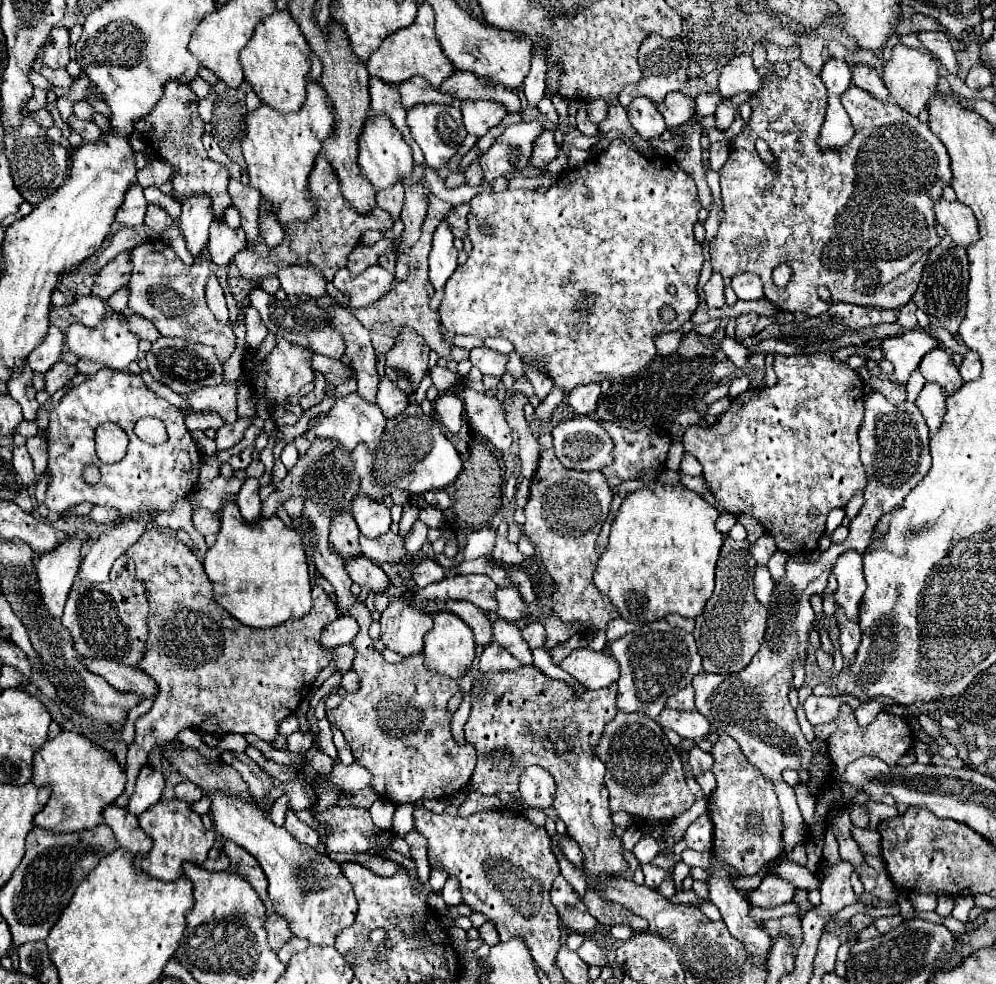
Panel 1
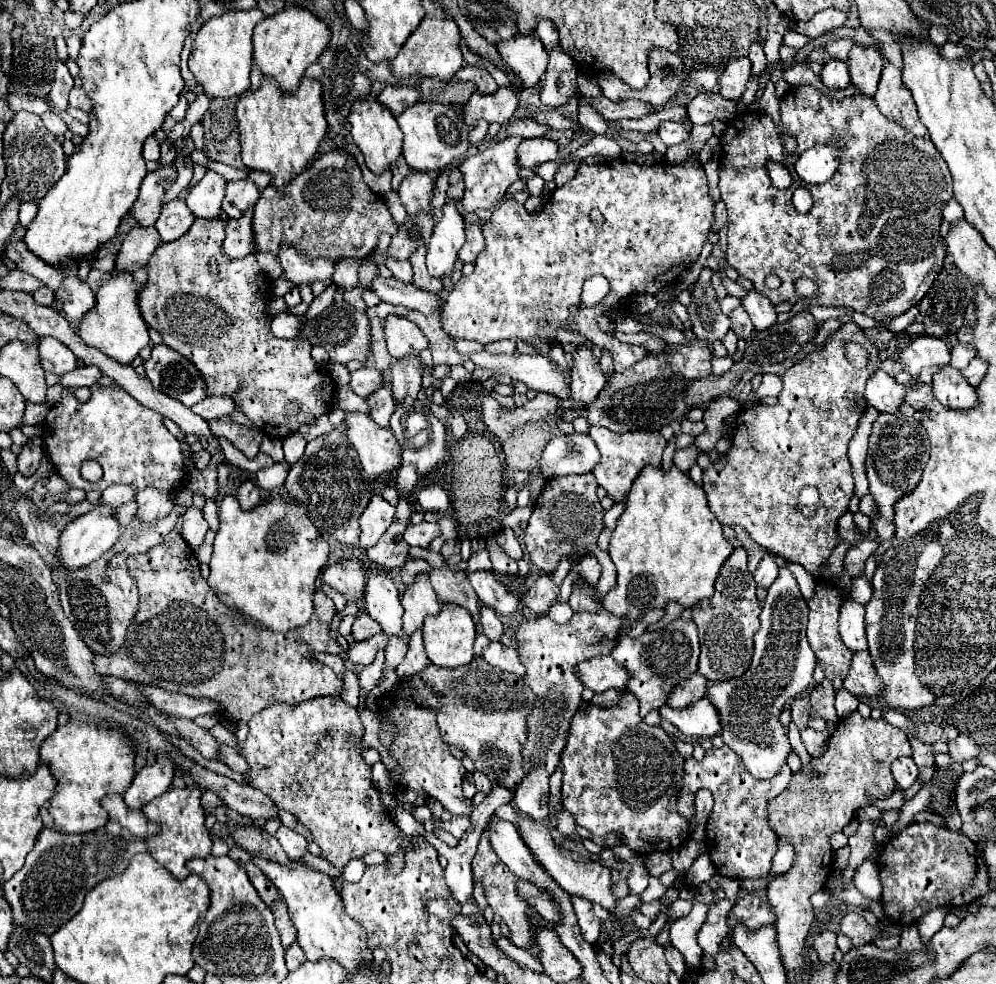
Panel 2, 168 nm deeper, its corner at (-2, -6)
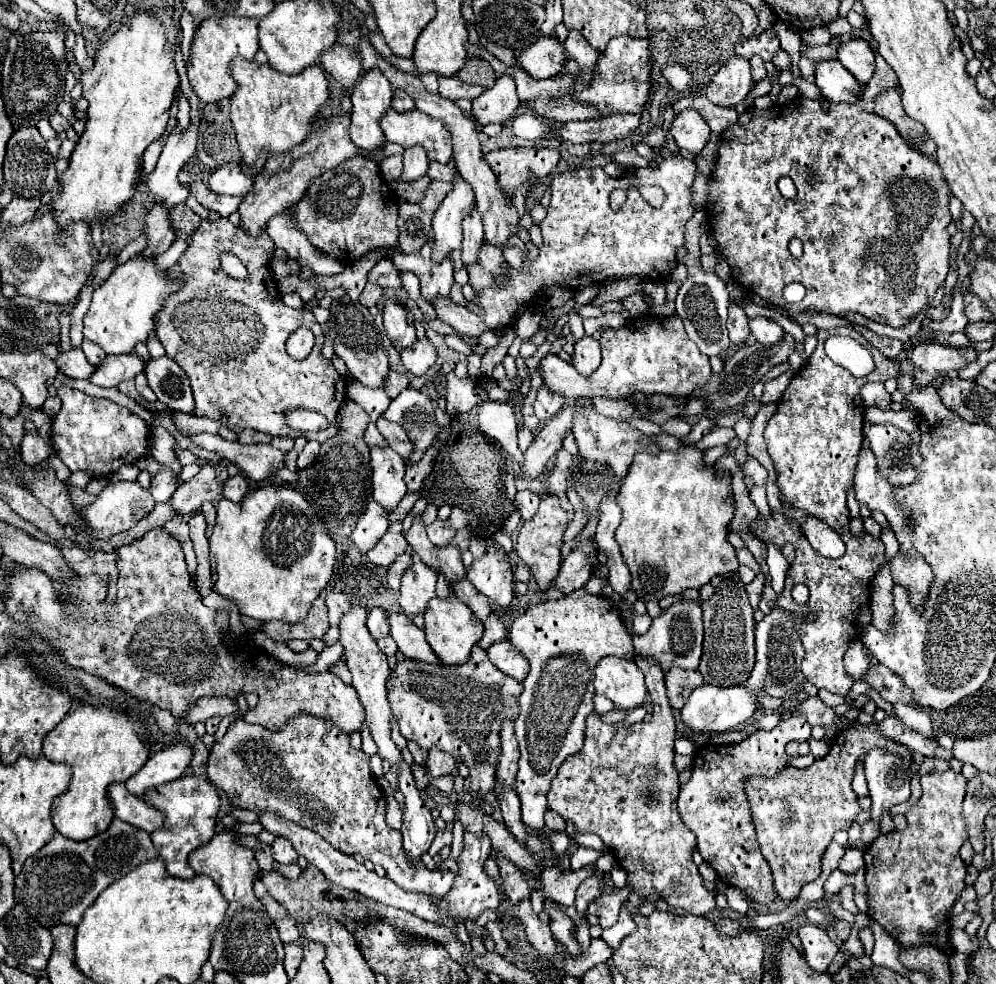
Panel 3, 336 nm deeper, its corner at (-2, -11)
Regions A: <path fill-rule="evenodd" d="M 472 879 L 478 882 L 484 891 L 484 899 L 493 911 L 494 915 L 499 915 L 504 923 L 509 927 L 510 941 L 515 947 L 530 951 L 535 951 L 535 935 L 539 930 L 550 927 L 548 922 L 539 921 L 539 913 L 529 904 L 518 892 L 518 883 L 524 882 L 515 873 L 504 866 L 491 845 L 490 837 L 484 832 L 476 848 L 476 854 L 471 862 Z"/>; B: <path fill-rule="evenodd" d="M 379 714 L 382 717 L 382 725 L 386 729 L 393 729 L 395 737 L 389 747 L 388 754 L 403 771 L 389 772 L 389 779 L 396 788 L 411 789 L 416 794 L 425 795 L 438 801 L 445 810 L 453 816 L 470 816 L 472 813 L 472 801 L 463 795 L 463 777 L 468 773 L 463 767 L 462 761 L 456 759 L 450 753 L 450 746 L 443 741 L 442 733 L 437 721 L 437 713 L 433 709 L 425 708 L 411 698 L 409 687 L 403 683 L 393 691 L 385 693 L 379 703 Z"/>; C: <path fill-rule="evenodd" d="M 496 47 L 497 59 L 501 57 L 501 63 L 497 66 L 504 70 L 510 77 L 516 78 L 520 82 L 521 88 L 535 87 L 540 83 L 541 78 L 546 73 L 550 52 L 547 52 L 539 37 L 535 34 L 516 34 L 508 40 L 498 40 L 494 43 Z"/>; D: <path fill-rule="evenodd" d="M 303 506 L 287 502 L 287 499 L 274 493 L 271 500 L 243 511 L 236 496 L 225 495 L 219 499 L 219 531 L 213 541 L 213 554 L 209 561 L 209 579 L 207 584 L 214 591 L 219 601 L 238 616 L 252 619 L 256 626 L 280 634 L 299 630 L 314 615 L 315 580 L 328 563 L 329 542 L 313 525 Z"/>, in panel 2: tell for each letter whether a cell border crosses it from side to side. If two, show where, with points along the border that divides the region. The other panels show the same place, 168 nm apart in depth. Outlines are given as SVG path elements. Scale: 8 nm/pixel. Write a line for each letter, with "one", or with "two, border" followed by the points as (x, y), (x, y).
A: one
B: one
C: one
D: one

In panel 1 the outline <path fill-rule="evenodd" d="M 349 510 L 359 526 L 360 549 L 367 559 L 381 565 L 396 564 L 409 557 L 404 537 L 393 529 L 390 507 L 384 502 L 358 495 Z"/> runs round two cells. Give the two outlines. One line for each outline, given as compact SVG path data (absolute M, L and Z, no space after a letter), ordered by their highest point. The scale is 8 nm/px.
M358 495L349 510L359 526L360 534L369 539L376 539L394 527L391 522L390 507L384 502Z
M391 529L376 539L369 539L360 534L360 549L362 554L375 562L376 565L384 563L397 563L409 557L405 547L404 537L398 535L397 530Z

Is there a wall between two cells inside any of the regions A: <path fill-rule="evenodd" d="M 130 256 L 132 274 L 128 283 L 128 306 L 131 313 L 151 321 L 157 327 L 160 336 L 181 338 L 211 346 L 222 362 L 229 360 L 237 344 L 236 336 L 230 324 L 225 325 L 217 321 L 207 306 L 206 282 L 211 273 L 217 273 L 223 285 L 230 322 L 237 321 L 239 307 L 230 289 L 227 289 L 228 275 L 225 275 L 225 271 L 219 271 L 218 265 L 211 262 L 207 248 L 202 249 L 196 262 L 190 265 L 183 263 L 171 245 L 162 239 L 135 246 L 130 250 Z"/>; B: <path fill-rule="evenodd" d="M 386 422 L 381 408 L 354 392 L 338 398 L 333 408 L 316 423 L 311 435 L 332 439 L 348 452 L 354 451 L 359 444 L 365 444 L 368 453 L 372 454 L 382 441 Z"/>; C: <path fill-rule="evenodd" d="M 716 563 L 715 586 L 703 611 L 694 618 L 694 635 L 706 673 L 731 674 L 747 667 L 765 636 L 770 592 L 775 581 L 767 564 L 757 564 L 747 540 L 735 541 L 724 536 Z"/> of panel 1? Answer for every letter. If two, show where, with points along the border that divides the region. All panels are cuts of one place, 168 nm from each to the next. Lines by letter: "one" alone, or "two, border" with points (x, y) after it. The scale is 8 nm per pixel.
A: one
B: one
C: two, border (758, 564), (753, 574), (753, 592), (756, 598), (767, 608)

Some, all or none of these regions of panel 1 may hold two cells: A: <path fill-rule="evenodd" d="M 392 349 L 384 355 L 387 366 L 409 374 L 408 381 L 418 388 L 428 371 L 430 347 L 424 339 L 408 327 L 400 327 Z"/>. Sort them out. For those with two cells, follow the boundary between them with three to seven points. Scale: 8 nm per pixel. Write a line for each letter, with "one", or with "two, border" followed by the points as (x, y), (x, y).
A: one

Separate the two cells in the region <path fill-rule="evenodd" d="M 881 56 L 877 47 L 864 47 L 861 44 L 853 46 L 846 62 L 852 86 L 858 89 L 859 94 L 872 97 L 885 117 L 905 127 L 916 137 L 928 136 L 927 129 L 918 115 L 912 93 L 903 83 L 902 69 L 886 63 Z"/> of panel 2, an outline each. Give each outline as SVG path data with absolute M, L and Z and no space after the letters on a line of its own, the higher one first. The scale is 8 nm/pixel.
M856 44L849 53L846 62L851 76L851 83L859 94L874 97L877 92L882 69L887 64L877 47L864 47Z
M886 64L882 69L877 92L872 97L885 117L905 127L916 137L928 136L921 123L910 89L903 83L902 69Z

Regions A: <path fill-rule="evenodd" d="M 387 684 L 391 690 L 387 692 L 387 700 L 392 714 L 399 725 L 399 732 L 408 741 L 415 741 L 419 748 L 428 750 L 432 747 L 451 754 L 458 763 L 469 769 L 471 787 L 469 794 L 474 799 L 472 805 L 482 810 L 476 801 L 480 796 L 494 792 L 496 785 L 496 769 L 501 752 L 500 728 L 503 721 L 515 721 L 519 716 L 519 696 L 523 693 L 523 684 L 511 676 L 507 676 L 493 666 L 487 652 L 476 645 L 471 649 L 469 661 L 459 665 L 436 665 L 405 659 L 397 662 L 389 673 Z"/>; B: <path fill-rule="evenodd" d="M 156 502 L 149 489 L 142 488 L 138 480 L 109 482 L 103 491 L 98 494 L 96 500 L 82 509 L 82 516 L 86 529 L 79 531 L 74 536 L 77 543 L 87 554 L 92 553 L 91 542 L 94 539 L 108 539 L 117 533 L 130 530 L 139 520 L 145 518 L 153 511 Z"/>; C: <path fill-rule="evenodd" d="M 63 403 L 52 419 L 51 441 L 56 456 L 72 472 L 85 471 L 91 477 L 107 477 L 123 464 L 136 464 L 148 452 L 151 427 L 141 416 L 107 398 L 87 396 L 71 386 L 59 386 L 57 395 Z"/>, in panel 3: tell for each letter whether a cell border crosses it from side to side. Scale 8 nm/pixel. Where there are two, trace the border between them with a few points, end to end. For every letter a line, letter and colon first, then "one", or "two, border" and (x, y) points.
A: one
B: one
C: one

